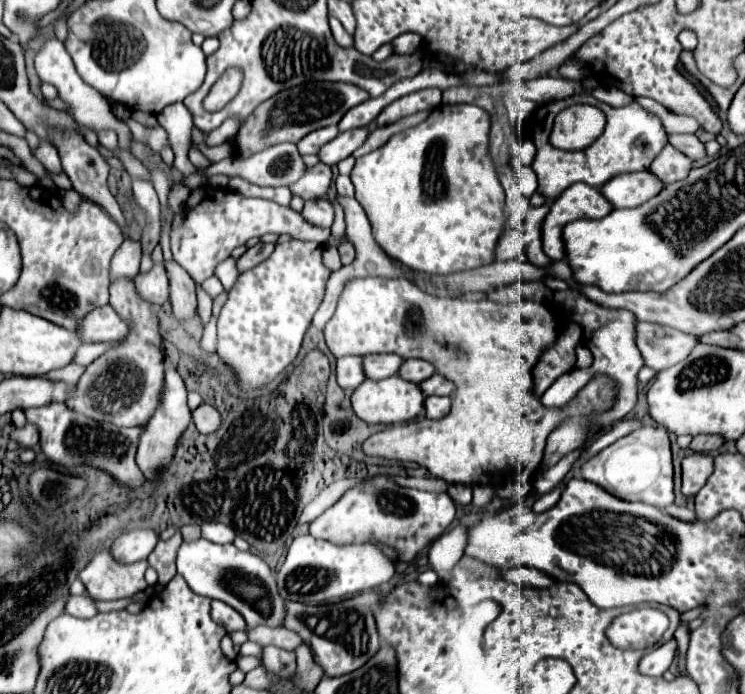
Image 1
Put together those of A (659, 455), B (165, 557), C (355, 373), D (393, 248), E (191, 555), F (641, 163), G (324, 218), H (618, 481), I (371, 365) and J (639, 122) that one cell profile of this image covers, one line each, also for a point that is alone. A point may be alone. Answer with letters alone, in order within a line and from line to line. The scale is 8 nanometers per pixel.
A H
B
C
D
E
F J
G
I

